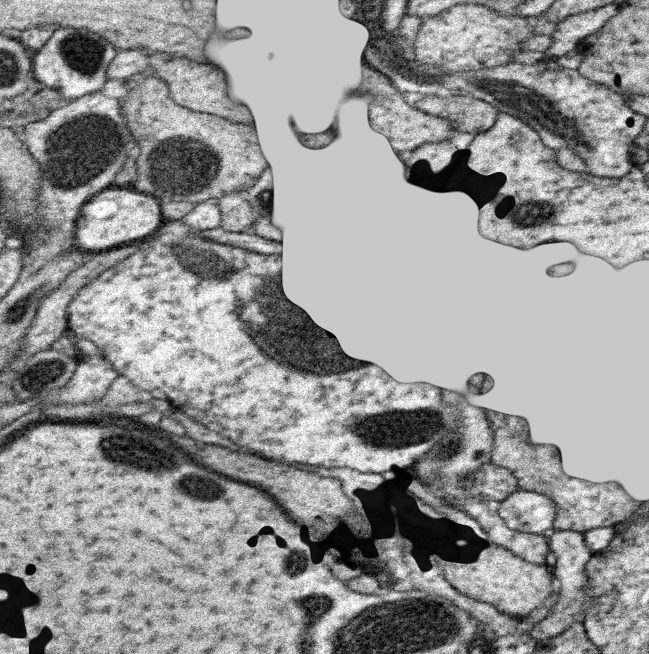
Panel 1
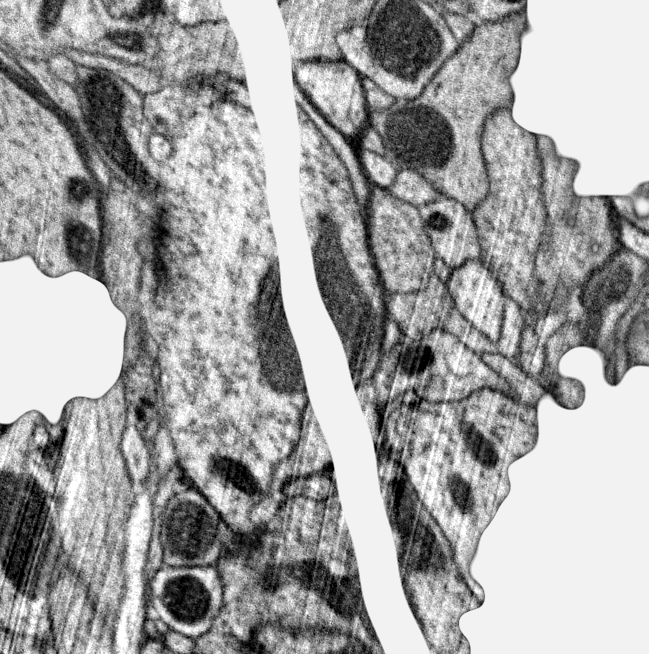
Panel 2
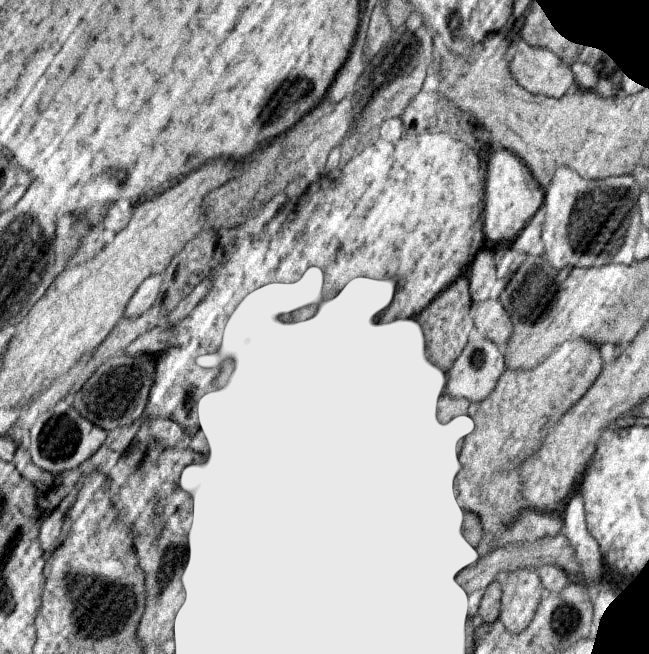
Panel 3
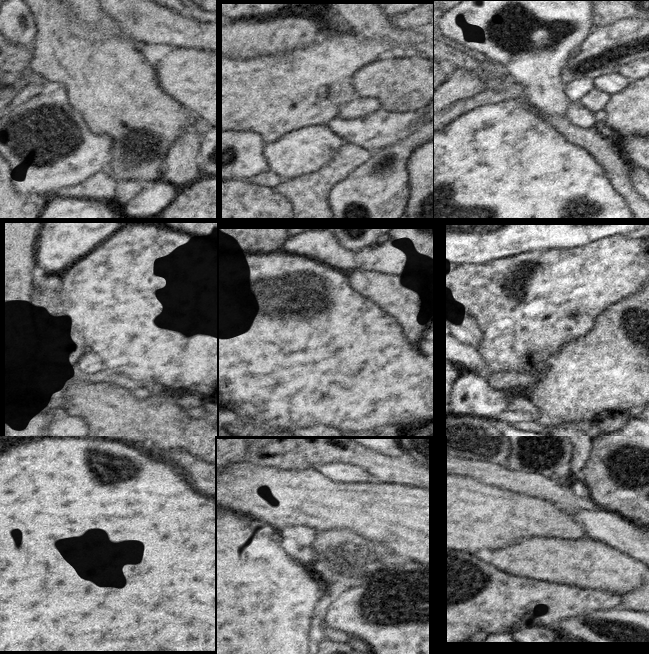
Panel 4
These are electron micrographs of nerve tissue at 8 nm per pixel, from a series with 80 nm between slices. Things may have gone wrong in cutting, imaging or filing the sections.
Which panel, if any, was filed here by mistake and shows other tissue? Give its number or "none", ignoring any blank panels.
none

